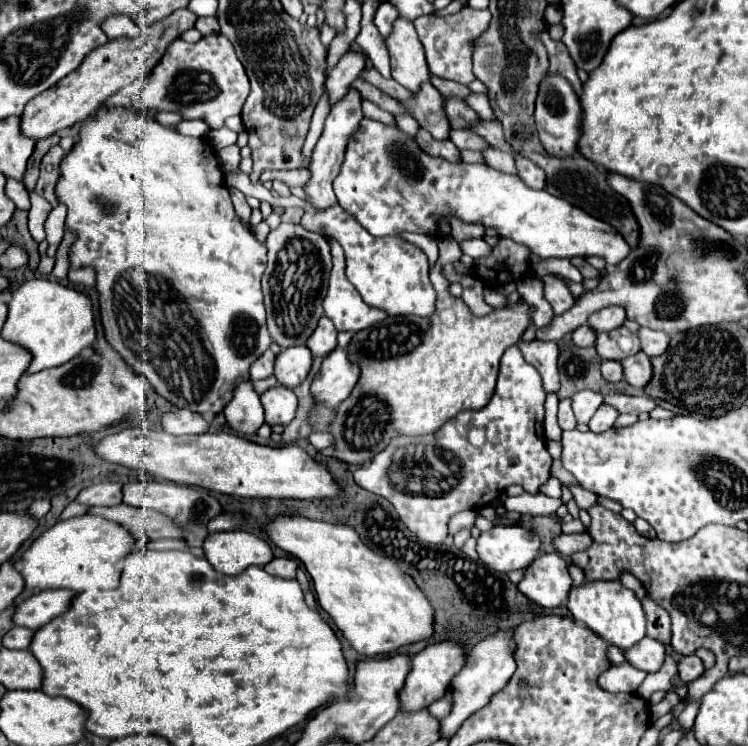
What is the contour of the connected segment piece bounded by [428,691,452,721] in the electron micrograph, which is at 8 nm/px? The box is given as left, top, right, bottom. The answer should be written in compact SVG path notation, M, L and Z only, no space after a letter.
M446 691L446 695L444 695L442 699L430 703L430 707L428 707L430 715L436 717L438 721L444 719L444 717L450 713L450 709L452 709L452 691Z

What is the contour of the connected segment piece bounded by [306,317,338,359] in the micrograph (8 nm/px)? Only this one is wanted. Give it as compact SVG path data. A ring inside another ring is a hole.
M322 317L322 321L318 323L316 331L312 333L310 341L306 343L306 347L310 349L312 357L326 357L334 347L336 347L336 335L338 331L334 329L334 325L330 325L330 321L326 321Z

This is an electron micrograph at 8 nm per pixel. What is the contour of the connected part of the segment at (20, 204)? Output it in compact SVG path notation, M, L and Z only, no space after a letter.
M6 179L6 195L8 199L14 201L14 205L18 209L30 209L30 199L28 199L28 193L24 189L24 185L16 179Z

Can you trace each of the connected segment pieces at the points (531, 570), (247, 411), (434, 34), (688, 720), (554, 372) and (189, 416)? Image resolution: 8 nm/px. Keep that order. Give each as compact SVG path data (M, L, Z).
M542 553L526 569L524 579L518 589L540 607L560 607L566 603L568 591L572 587L572 577L568 573L566 561L560 553Z
M242 381L238 385L234 399L224 409L228 425L244 435L254 435L264 423L264 409L260 397L254 393L250 381Z
M464 7L454 15L446 17L418 17L414 21L416 33L420 43L424 45L426 63L432 75L438 75L442 79L450 79L462 85L468 85L474 81L472 73L472 61L470 61L470 41L478 39L490 25L490 11L478 11L472 7Z
M690 703L690 705L678 715L680 725L682 725L684 729L690 729L692 723L694 723L694 719L696 719L696 713L698 713L698 705L696 705L696 703Z
M532 341L532 343L518 343L526 363L536 367L536 371L542 377L542 385L546 393L556 393L560 383L558 383L558 345L556 343L546 343L546 341Z
M172 409L162 415L162 429L170 435L200 435L208 431L208 423L194 411Z

